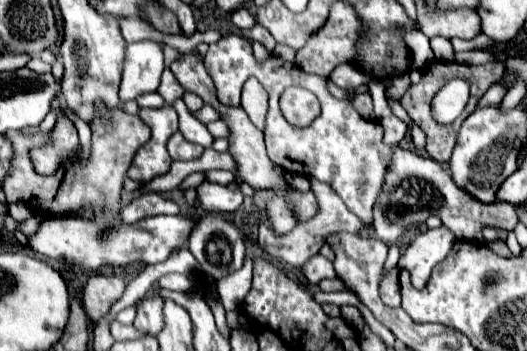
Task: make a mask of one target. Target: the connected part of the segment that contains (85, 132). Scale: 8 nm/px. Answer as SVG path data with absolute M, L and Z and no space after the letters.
M66 106L64 107L63 114L68 116L72 122L74 122L79 136L80 144L83 146L82 158L86 159L90 152L90 143L91 143L91 130L87 123L83 120L80 120L75 116L75 114Z

